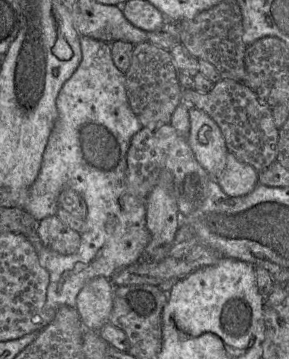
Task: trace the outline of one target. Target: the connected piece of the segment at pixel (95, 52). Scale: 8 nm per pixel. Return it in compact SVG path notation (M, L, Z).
M80 36L81 61L72 76L63 84L56 98L58 117L49 135L40 171L29 187L23 209L38 222L56 215L58 197L69 187L85 201L87 213L81 244L75 254L62 255L46 248L36 230L24 234L34 247L40 265L49 273L45 306L55 311L62 305L76 307L76 298L81 289L95 277L111 278L121 268L135 264L141 258L151 236L146 227L147 199L131 196L127 192L127 151L132 137L143 126L132 112L125 90L125 75L113 64L110 43Z

